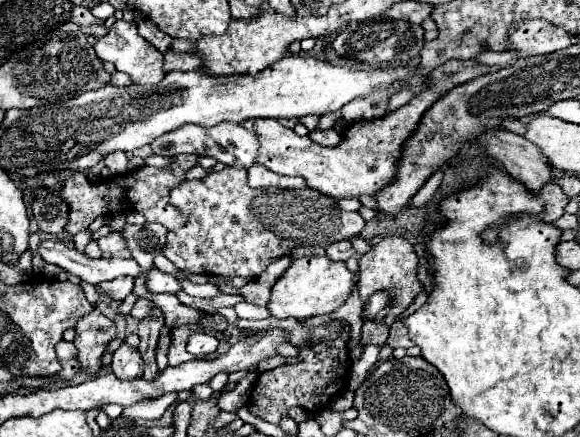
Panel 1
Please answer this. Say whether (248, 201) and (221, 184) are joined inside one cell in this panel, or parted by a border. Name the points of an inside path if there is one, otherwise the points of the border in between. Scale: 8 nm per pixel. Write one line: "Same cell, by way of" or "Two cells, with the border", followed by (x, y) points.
Same cell, by way of (231, 197), (225, 192)

